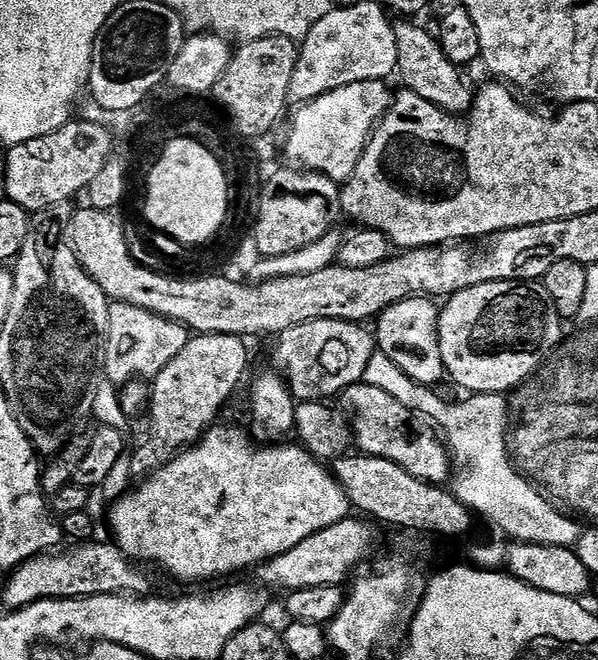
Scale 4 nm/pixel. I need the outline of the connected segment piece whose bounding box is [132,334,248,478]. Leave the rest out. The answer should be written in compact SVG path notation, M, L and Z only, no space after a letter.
M196 334L187 346L151 381L151 399L146 416L152 419L152 437L133 462L133 477L144 478L169 460L191 448L217 423L220 407L236 392L248 368L248 348L243 339L230 334Z

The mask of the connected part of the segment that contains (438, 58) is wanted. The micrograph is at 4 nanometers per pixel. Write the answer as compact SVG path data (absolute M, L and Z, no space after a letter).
M404 22L408 24L395 25L396 41L398 42L398 62L396 72L405 89L418 98L426 98L434 106L438 106L444 112L453 114L466 114L472 109L473 89L468 89L469 81L460 77L461 69L446 54L442 54L442 46L435 35L432 36L424 28L412 24L416 22Z

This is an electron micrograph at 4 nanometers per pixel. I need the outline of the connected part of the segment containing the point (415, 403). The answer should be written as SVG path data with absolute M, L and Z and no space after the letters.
M378 350L372 353L370 362L366 362L366 374L363 383L378 386L378 390L386 390L386 394L390 394L390 398L394 398L394 402L402 402L402 406L406 406L417 417L429 416L441 428L439 431L446 441L446 447L454 457L455 467L459 469L451 481L451 491L455 492L459 500L466 507L471 508L477 517L485 516L494 527L501 528L508 535L505 537L519 538L531 544L572 546L580 539L581 525L578 526L574 521L567 520L563 516L565 513L547 495L537 491L521 475L515 463L510 459L510 440L508 437L510 432L510 404L503 395L494 392L468 394L463 397L465 400L460 400L457 404L447 404L442 397L434 393L436 391L429 385L414 382L414 378L402 374L402 370L398 370L398 366L394 366L394 362L390 362L390 358L386 358L386 354L382 354Z

